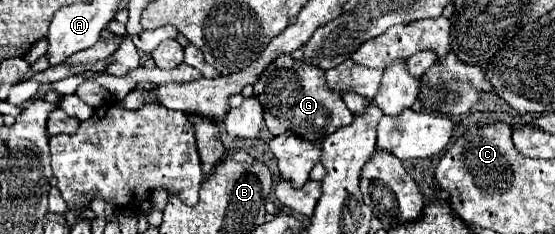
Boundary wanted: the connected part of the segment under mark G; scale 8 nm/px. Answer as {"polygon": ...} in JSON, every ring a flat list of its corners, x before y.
{"polygon":[[280,57,280,61,276,61,276,65,272,65,264,77,260,77,260,81,254,85,254,97,264,109,264,121,272,137,278,133,292,133,316,143,340,127,350,125,354,119,342,97,324,89,324,71,312,69,312,65,304,65,292,57]]}

